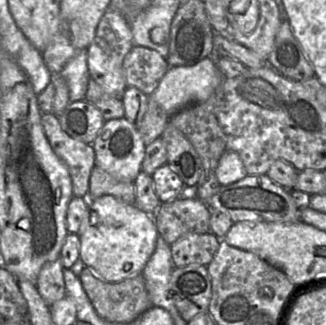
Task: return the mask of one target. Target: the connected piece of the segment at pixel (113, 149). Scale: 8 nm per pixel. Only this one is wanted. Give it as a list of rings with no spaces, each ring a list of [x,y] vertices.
[[[126,118],[104,123],[92,143],[95,165],[114,178],[134,183],[145,156],[145,144],[139,130]]]

